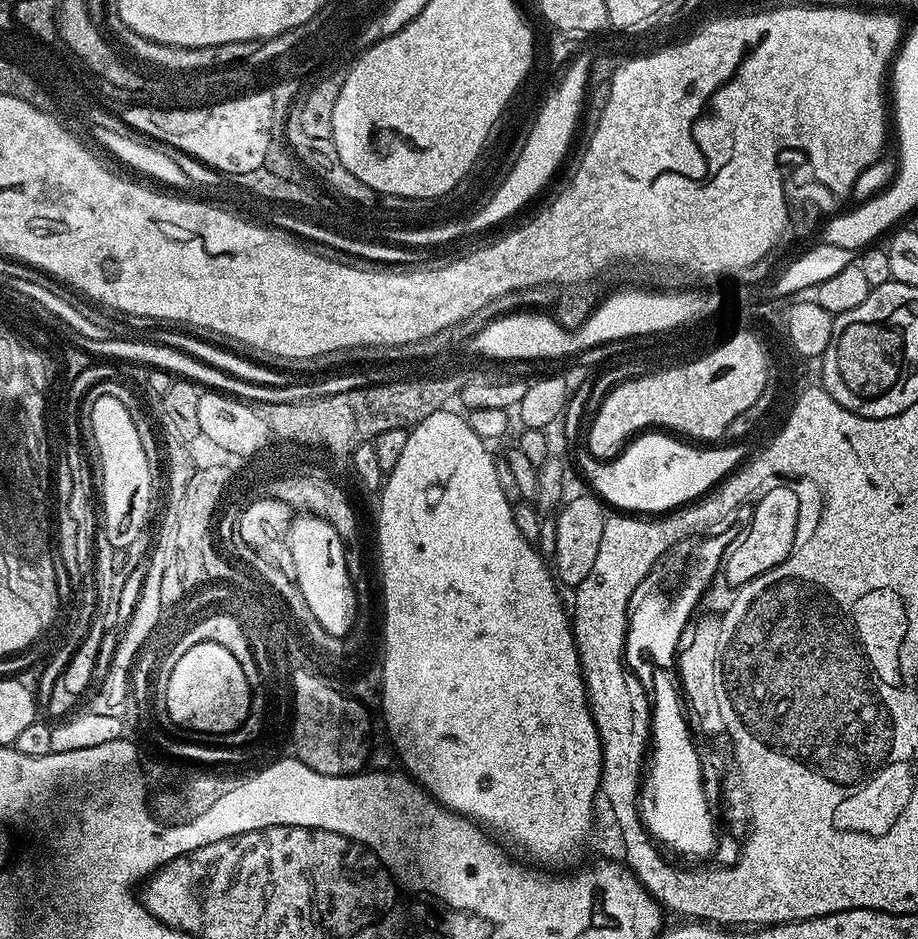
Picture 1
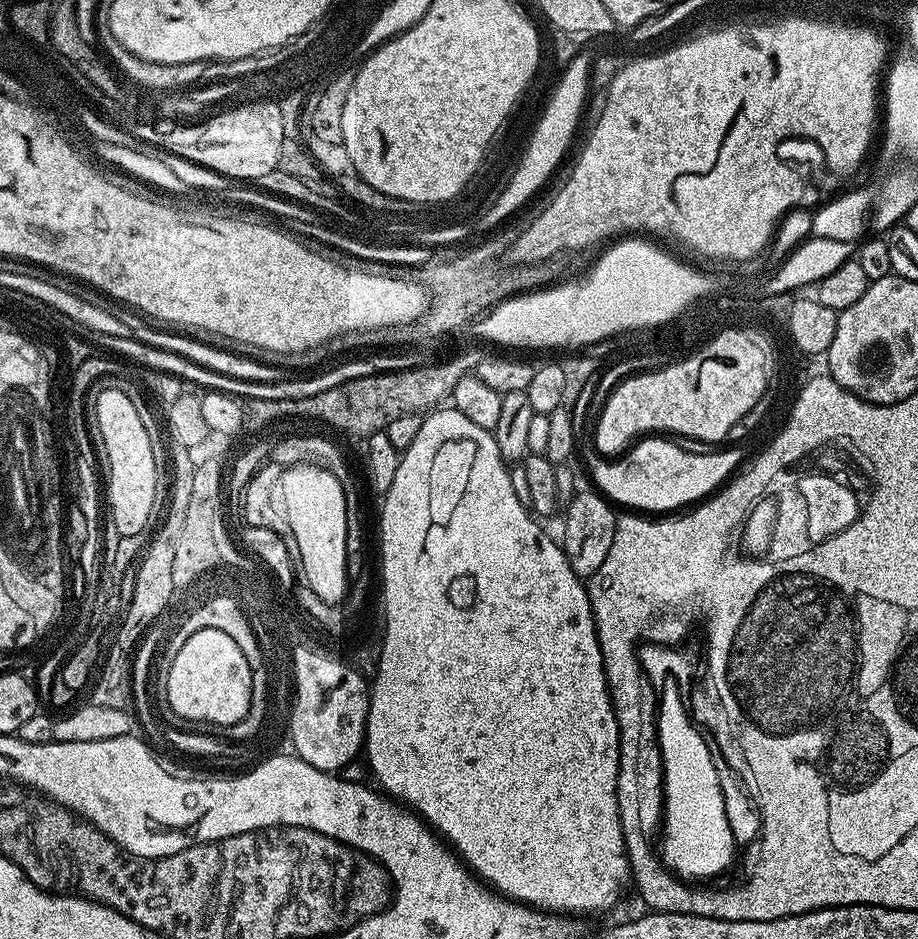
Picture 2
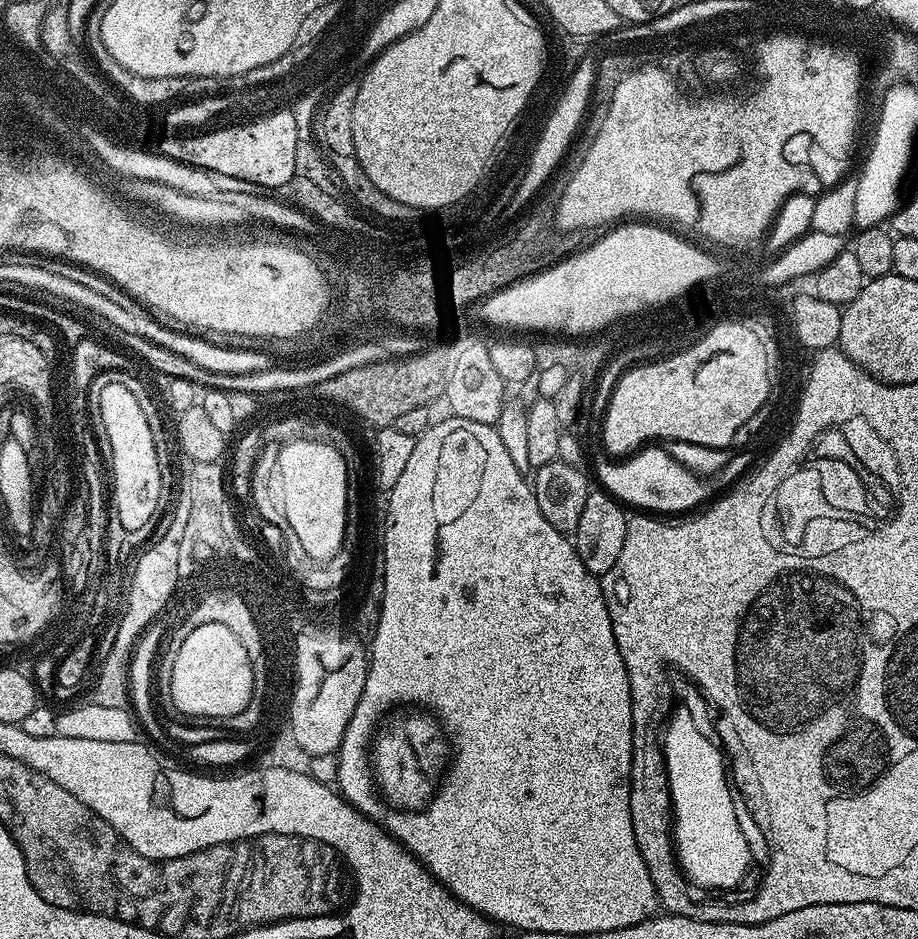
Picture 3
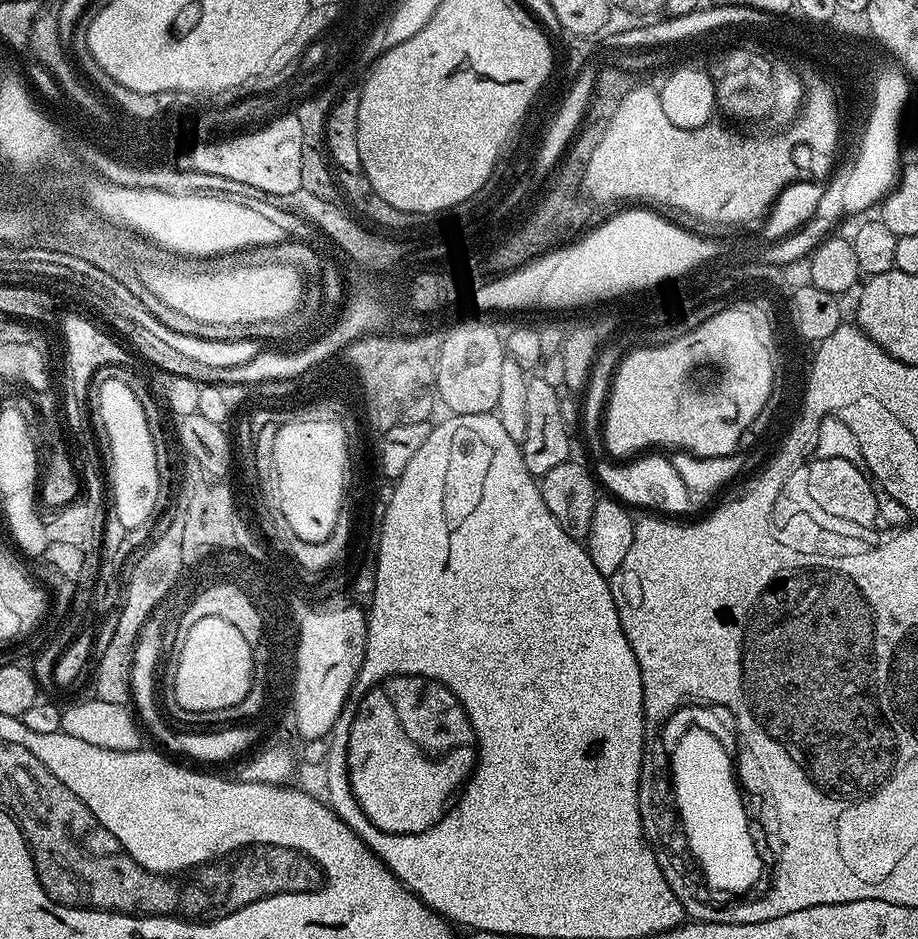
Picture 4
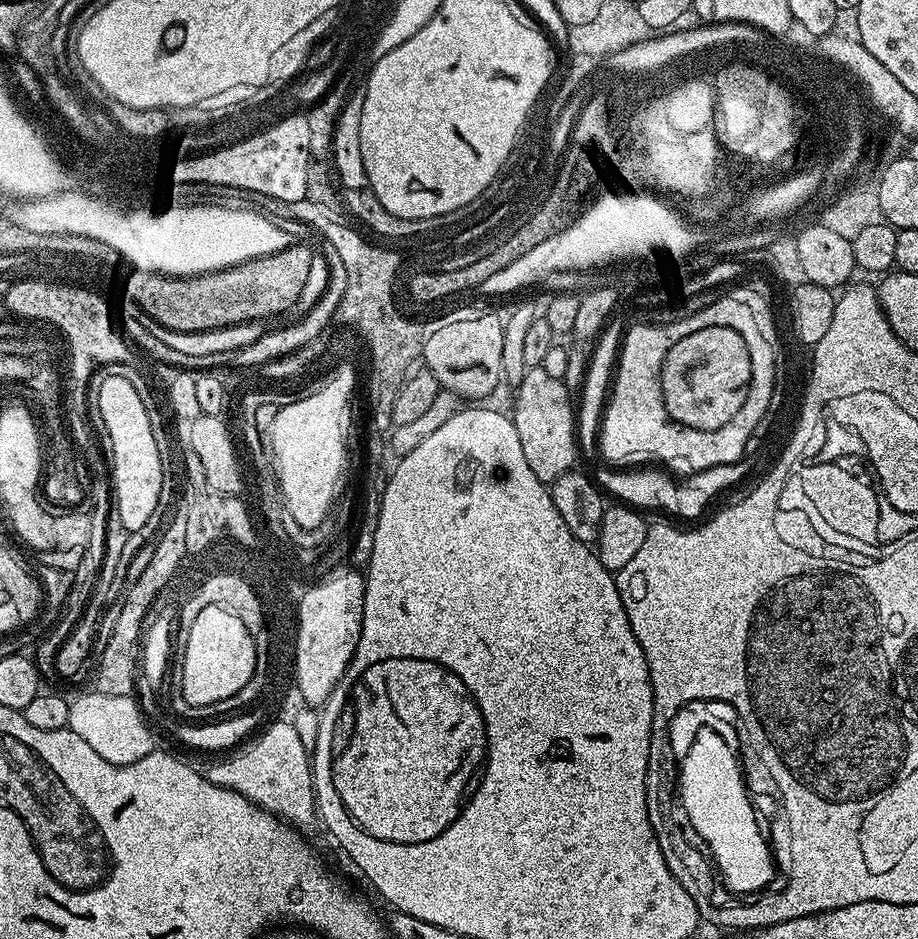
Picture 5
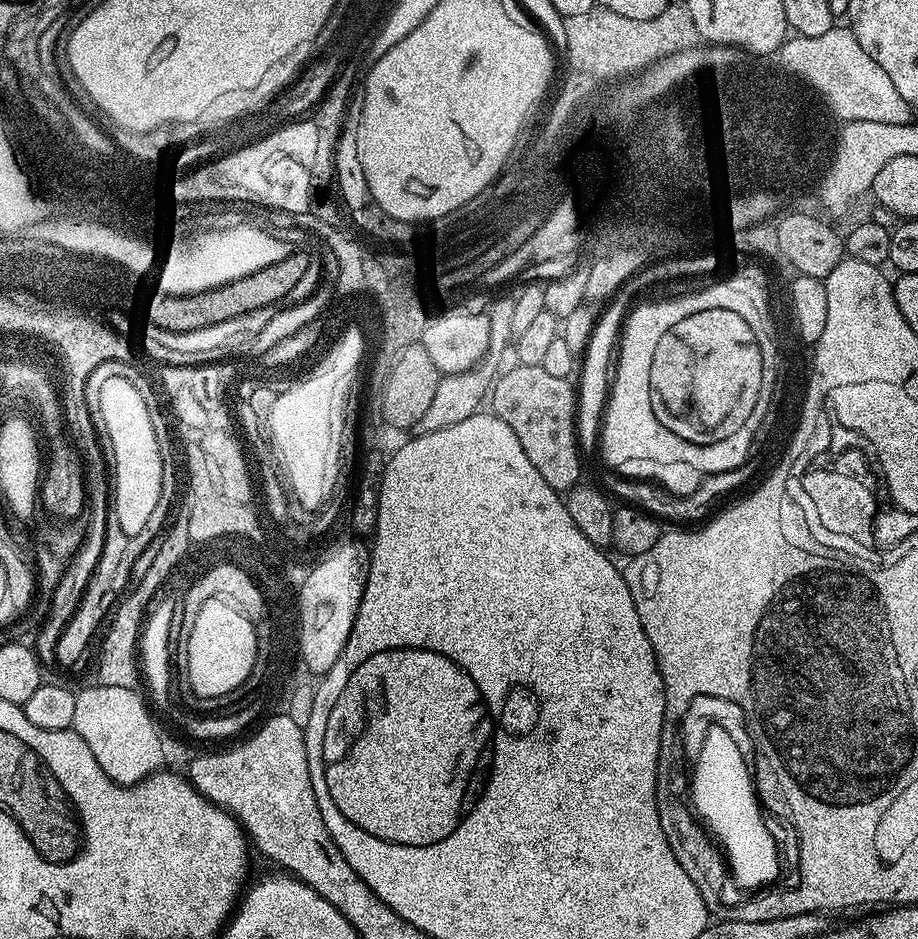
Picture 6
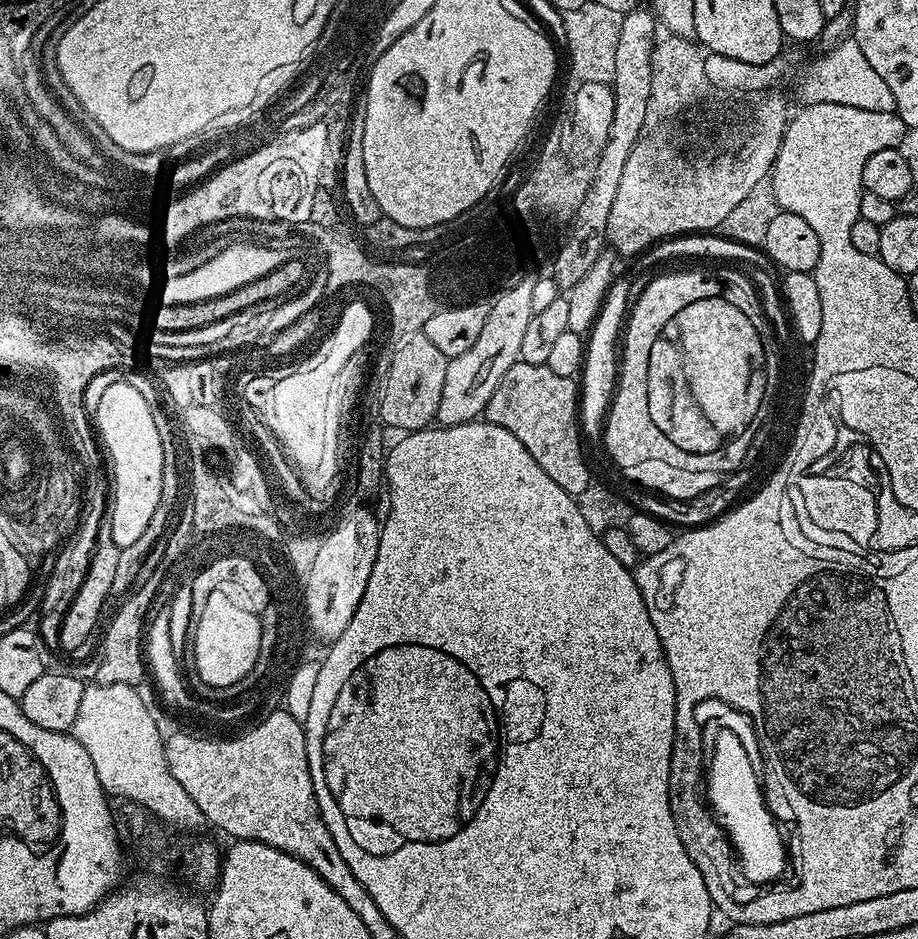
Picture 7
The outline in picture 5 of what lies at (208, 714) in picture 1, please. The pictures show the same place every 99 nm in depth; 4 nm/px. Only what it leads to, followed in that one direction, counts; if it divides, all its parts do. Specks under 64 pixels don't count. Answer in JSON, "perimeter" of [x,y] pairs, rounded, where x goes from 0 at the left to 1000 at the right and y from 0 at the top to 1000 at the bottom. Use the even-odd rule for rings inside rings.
{"perimeter":[[[232,643],[218,647],[211,655],[211,667],[198,682],[198,739],[211,752],[242,748],[264,735],[278,718],[278,686],[272,673],[259,658],[244,653]]]}

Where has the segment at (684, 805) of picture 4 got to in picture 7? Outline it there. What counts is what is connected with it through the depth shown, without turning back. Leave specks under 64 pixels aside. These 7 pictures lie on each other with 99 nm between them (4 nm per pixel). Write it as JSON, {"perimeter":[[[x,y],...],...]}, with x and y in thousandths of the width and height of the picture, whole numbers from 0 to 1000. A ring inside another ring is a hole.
{"perimeter":[[[785,775],[779,781],[780,789],[773,792],[773,813],[769,818],[769,852],[781,878],[789,883],[801,911],[804,924],[819,941],[849,938],[851,906],[845,890],[842,862],[832,857],[828,845],[826,821],[817,814],[814,794],[795,777]]]}

